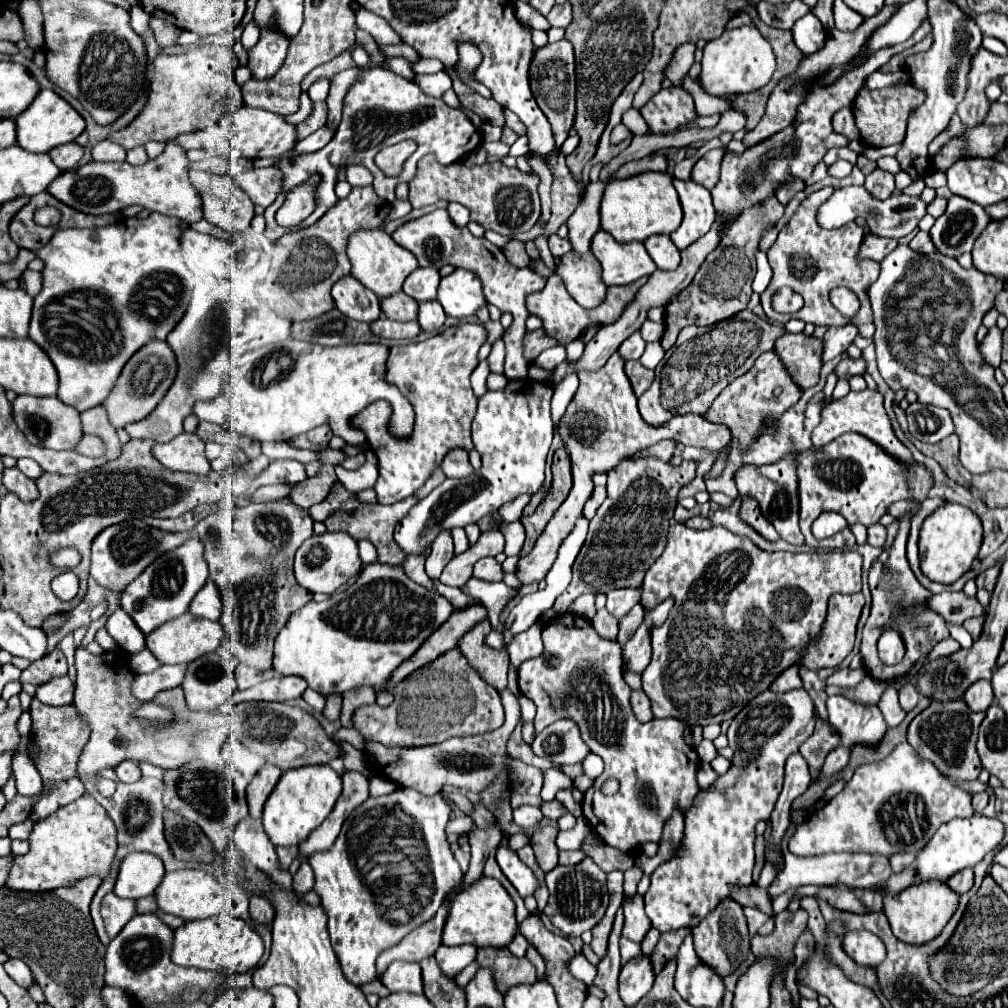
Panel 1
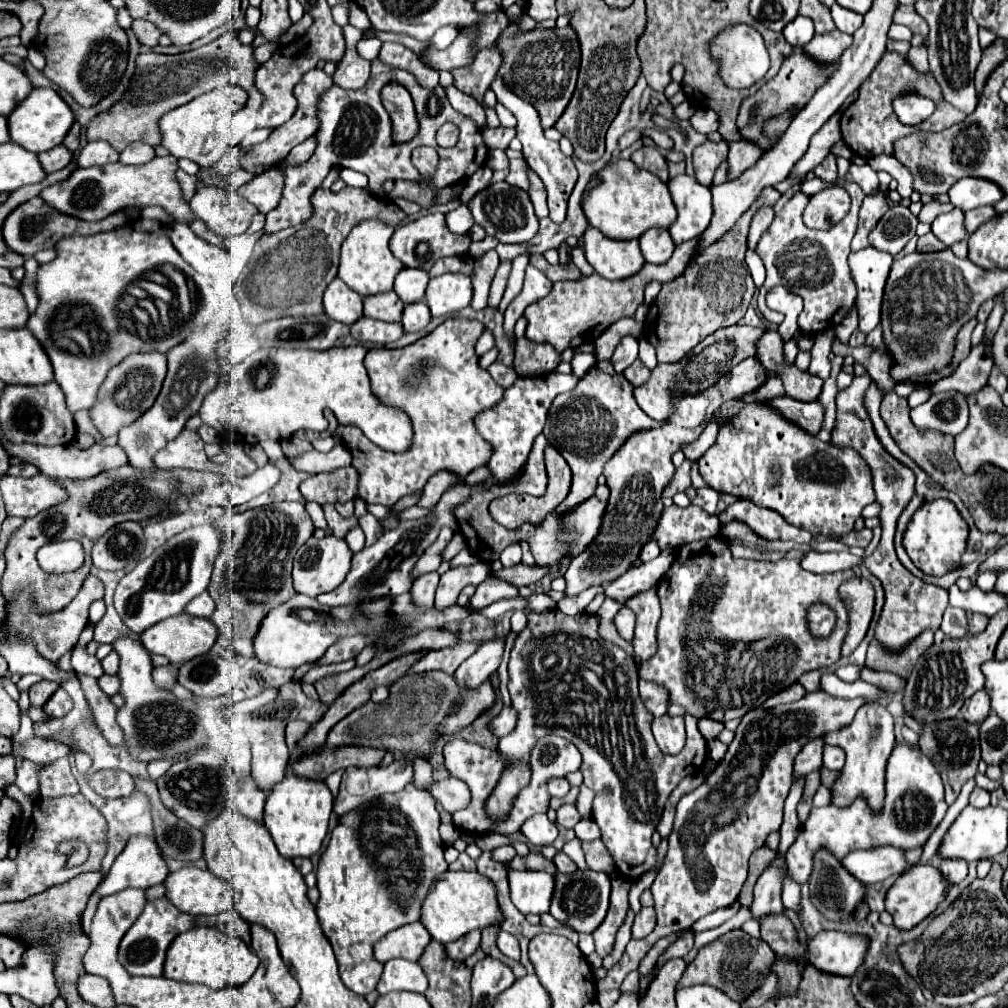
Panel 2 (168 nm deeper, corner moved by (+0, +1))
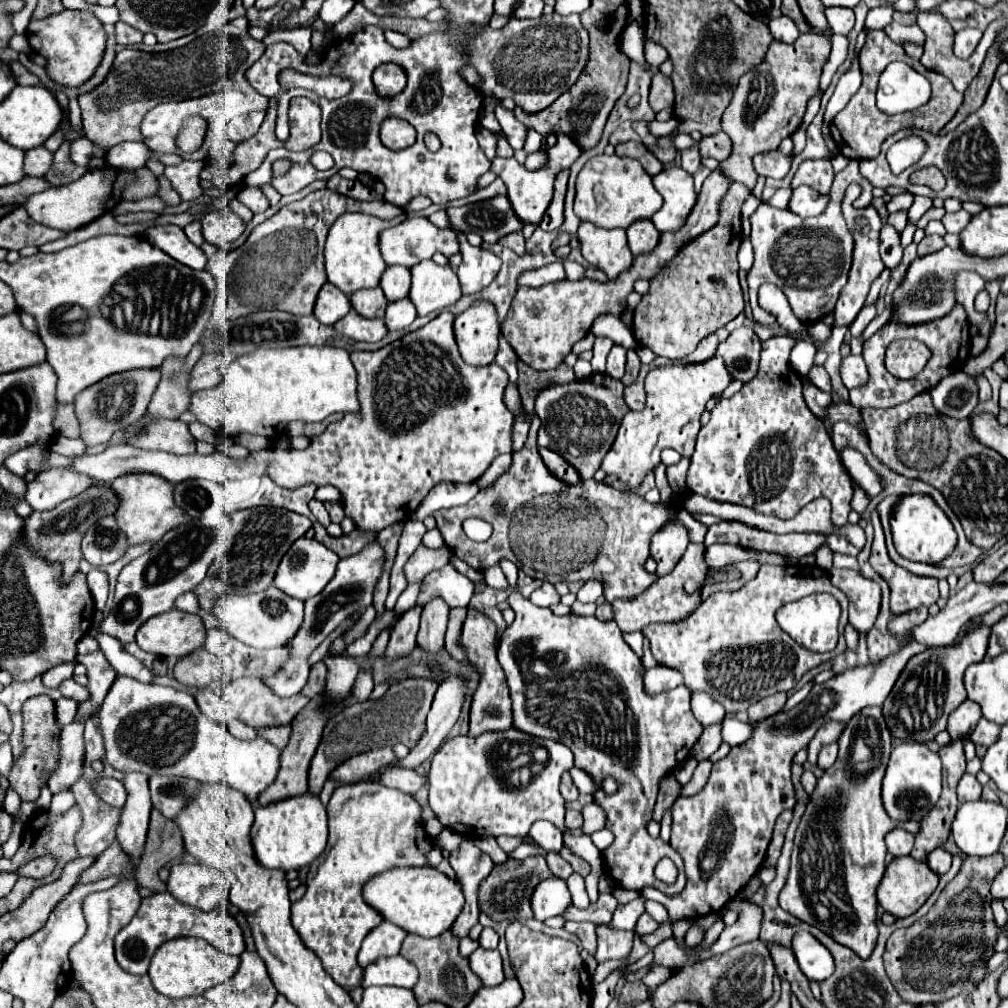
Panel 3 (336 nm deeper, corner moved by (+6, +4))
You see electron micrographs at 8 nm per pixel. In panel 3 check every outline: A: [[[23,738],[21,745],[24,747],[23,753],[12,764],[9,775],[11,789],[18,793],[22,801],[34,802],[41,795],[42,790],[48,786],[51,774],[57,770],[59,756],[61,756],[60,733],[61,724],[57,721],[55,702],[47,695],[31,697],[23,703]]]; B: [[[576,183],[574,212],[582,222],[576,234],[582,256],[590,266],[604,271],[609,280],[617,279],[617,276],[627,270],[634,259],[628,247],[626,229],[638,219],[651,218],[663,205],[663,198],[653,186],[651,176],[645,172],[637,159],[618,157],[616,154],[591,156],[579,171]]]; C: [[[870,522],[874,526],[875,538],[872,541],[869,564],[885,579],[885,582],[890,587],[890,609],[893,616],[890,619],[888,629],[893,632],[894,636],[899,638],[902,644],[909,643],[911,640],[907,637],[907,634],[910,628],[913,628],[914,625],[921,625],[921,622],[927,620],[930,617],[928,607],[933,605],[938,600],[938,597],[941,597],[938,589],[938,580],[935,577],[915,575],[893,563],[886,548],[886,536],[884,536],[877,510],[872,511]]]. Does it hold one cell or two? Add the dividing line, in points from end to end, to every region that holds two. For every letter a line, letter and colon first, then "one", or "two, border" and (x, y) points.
A: one
B: two, border (582, 222), (593, 222), (597, 226), (605, 228), (620, 227), (625, 230)
C: two, border (927, 607), (921, 605), (906, 612), (893, 615)

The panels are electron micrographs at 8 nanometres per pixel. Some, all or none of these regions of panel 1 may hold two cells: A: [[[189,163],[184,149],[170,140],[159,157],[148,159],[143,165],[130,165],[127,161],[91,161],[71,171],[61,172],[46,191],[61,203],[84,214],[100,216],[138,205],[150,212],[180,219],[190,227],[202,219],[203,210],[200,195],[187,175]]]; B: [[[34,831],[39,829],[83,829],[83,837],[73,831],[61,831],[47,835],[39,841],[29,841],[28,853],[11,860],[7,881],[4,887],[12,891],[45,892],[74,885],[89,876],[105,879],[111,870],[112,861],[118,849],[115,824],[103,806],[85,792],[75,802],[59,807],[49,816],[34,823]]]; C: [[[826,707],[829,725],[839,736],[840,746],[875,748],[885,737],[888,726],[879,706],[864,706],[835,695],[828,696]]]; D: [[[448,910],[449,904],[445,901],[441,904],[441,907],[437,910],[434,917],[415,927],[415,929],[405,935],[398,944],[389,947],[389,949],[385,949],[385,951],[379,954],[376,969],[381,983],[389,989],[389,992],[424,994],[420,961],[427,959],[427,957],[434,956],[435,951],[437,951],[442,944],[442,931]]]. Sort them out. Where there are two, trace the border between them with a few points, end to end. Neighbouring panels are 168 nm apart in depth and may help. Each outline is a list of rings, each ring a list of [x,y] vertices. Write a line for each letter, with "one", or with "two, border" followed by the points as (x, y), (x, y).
A: one
B: one
C: one
D: two, border (419, 963), (396, 959), (386, 967), (379, 977)

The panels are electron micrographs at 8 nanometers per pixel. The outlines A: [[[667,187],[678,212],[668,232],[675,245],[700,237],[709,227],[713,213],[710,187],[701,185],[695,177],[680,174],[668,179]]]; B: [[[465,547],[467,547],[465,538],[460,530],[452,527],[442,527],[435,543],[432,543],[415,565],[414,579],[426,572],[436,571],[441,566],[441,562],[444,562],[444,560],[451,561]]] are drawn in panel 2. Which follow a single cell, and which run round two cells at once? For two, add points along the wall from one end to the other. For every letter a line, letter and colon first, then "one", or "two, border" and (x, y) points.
A: one
B: two, border (455, 529), (450, 542), (443, 551), (443, 560)

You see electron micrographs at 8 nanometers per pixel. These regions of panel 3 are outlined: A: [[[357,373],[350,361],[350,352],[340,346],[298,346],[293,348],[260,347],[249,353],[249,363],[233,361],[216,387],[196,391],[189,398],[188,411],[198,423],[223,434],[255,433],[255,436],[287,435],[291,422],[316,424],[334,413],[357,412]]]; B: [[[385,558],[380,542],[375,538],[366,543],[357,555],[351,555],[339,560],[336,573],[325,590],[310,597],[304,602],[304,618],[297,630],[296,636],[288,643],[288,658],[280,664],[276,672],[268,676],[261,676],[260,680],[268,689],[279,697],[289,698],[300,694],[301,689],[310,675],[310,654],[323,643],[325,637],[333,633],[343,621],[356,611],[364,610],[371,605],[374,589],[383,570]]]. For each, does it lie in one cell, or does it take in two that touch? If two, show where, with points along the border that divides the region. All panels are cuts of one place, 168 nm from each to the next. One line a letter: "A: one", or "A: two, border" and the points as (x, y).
A: one
B: one

